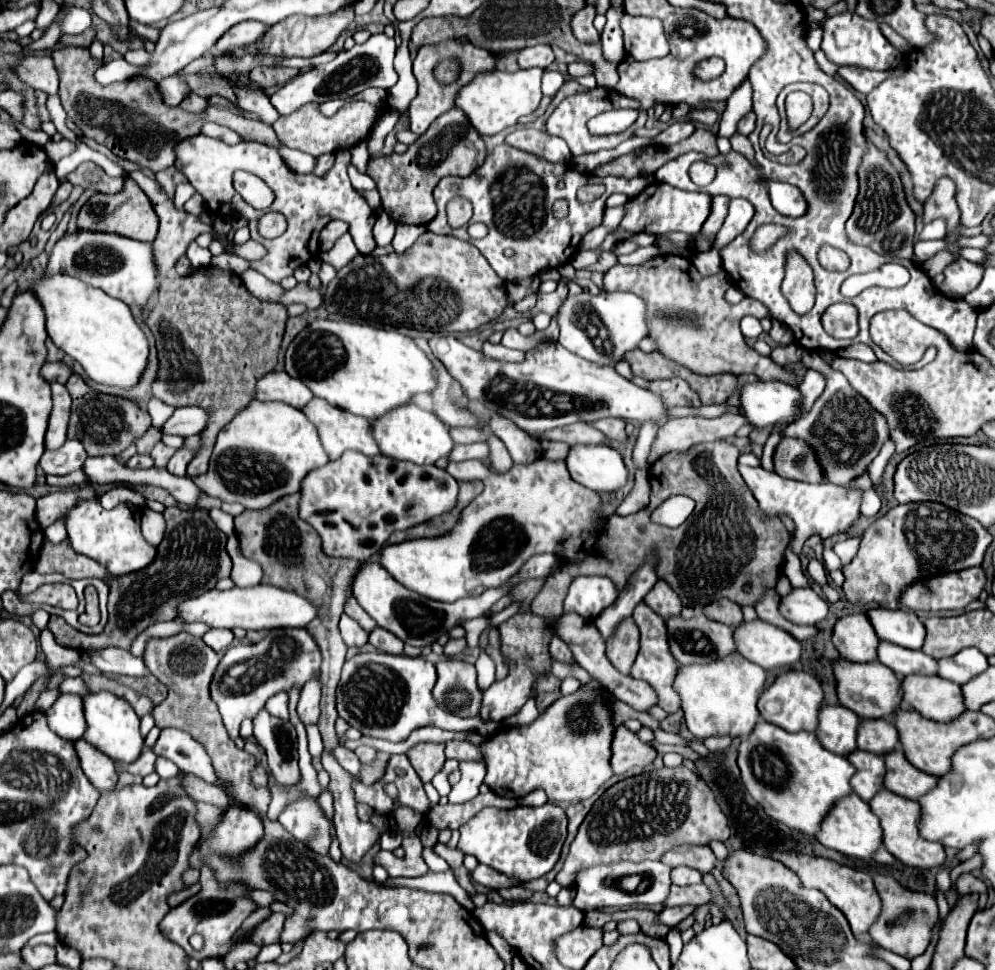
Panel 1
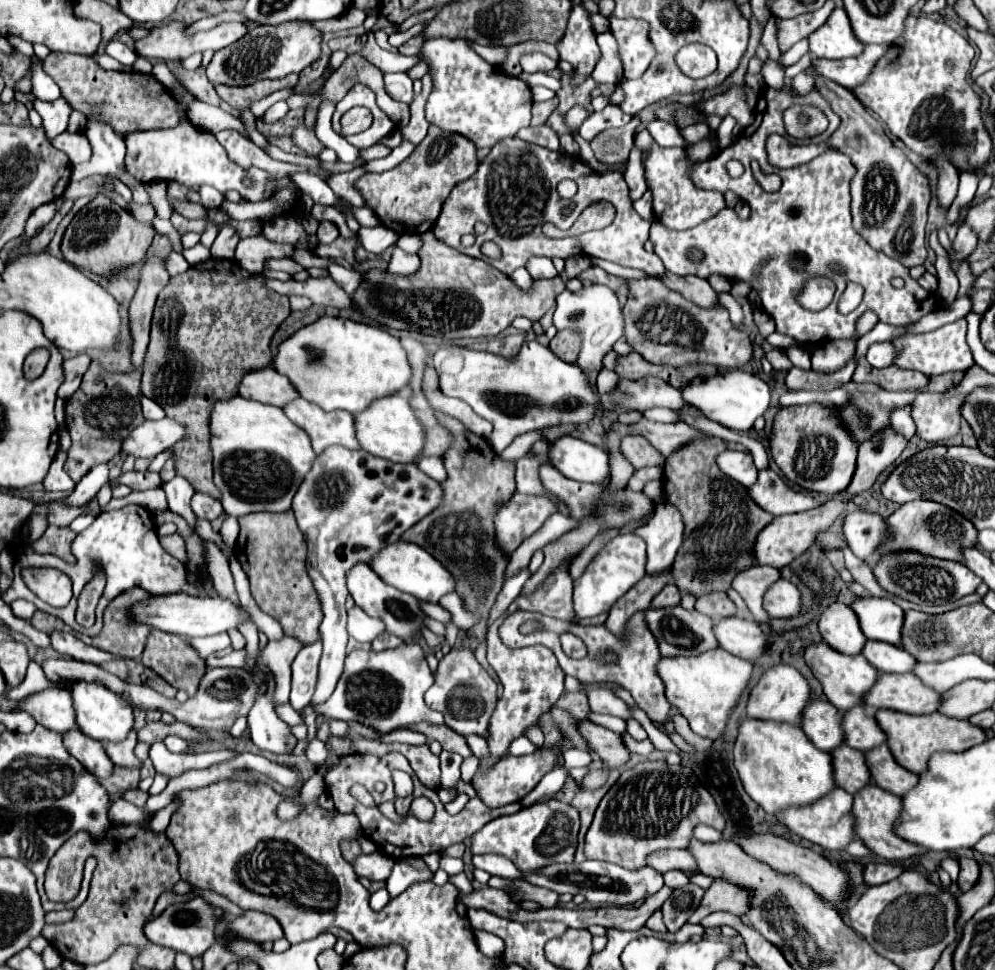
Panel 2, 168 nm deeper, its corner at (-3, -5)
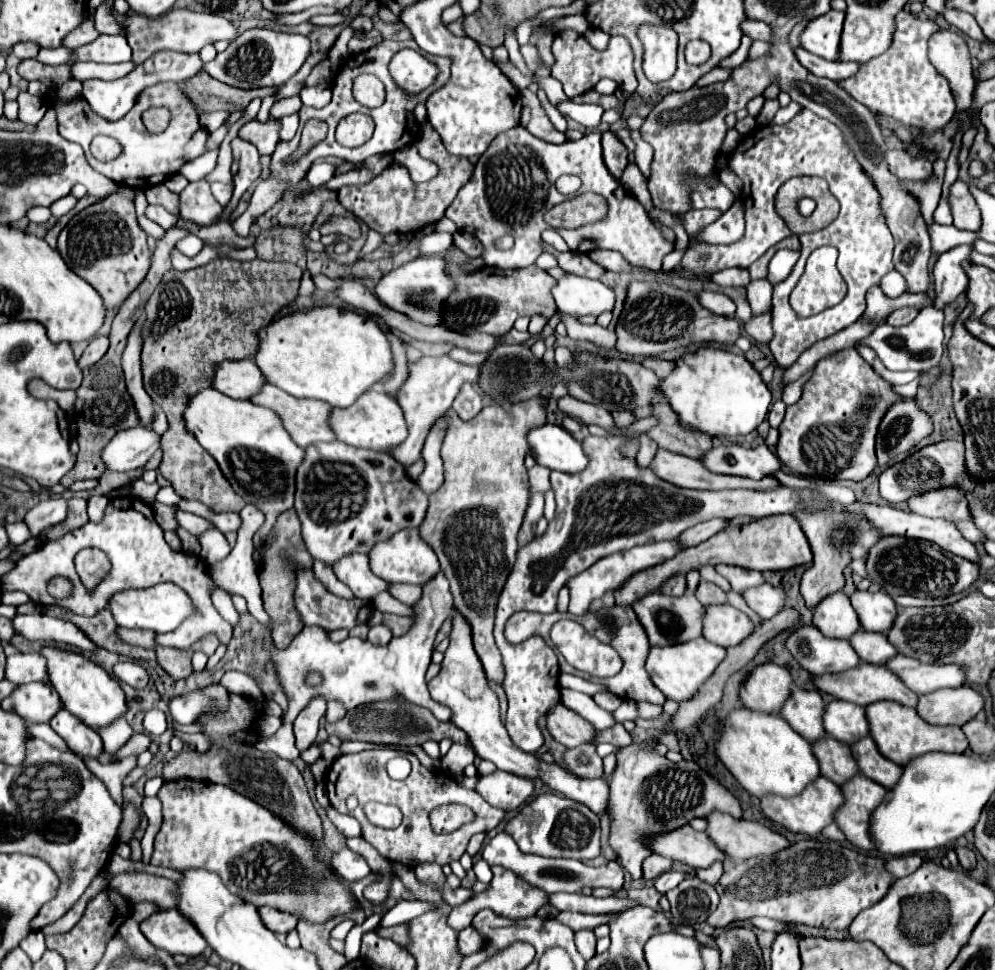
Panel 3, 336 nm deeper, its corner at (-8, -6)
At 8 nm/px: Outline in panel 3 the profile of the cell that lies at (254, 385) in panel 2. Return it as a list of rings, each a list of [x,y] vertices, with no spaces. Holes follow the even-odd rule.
[[[226,360],[214,372],[212,388],[230,398],[250,398],[266,384],[254,360]]]

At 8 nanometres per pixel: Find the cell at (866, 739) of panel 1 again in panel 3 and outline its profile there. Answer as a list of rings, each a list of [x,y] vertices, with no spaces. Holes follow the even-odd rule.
[[[832,700],[826,704],[826,716],[822,716],[826,724],[826,734],[832,738],[852,744],[864,736],[868,736],[868,720],[864,708],[844,700]]]

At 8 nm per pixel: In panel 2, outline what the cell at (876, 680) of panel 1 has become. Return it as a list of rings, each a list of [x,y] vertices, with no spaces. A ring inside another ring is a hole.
[[[817,643],[817,645],[807,647],[805,661],[811,667],[813,675],[821,681],[827,699],[839,711],[849,711],[851,707],[863,705],[865,703],[865,695],[869,693],[873,683],[877,683],[877,677],[879,677],[879,671],[863,655],[855,655],[855,657],[841,655],[839,651],[831,649],[827,643]]]

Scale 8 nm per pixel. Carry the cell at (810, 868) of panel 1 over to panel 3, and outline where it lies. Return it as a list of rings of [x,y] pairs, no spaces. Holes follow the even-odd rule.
[[[712,812],[706,816],[706,822],[706,834],[710,840],[714,840],[714,844],[718,844],[718,848],[722,848],[722,852],[726,852],[732,860],[748,860],[758,854],[776,854],[790,846],[782,834],[758,822],[736,820],[724,812]]]

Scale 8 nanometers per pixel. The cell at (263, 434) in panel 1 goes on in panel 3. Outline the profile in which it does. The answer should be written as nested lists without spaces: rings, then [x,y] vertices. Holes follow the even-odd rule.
[[[204,388],[198,396],[190,398],[184,422],[188,432],[192,432],[200,446],[218,462],[234,492],[266,514],[266,524],[254,534],[254,546],[260,548],[276,518],[292,508],[294,476],[304,458],[304,450],[294,444],[282,420],[274,416],[272,410],[256,406],[250,400],[234,400],[212,388]]]

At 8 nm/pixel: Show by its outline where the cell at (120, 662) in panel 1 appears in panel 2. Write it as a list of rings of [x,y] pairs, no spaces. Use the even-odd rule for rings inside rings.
[[[55,631],[51,635],[51,645],[57,653],[61,655],[67,655],[71,659],[77,659],[77,661],[85,661],[85,663],[95,663],[95,665],[103,665],[103,663],[109,663],[113,661],[115,657],[109,655],[107,651],[101,651],[97,647],[89,647],[85,645],[81,639],[77,639],[75,635],[71,633],[61,633],[61,631]]]

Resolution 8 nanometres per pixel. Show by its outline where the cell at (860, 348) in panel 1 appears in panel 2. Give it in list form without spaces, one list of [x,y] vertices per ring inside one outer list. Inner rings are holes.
[[[889,341],[883,343],[873,343],[867,351],[867,361],[873,367],[889,367],[895,359],[895,349]]]

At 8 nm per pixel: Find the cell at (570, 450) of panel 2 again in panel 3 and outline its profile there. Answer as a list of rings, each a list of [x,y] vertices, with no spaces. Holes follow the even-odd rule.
[[[542,424],[528,432],[530,454],[536,464],[560,472],[580,472],[586,468],[586,454],[582,444],[556,424]]]

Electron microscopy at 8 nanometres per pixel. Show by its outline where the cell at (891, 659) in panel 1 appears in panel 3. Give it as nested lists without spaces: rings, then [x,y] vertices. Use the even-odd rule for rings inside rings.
[[[858,630],[856,636],[850,638],[850,644],[858,652],[860,660],[868,664],[884,664],[888,658],[896,654],[896,648],[888,642],[886,634],[878,634],[878,632]]]

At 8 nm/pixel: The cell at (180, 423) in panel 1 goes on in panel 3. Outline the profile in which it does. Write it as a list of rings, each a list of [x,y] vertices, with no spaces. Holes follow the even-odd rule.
[[[144,426],[116,432],[110,444],[102,448],[102,462],[110,472],[128,472],[142,468],[160,448],[160,436]]]

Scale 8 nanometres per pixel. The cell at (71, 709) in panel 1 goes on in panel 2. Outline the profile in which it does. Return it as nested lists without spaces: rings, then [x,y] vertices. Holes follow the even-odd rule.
[[[63,685],[29,695],[27,699],[17,703],[17,711],[19,709],[27,711],[39,725],[61,735],[77,729],[71,693]]]

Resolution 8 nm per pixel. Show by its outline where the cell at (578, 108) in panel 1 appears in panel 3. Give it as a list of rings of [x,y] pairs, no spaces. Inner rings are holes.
[[[612,132],[602,134],[602,158],[606,168],[610,168],[610,174],[620,180],[624,168],[628,166],[628,152]]]

